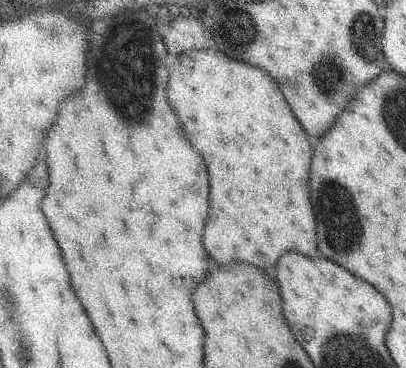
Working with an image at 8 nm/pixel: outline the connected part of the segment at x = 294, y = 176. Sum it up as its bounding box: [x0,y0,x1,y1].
[170,44,324,268]

